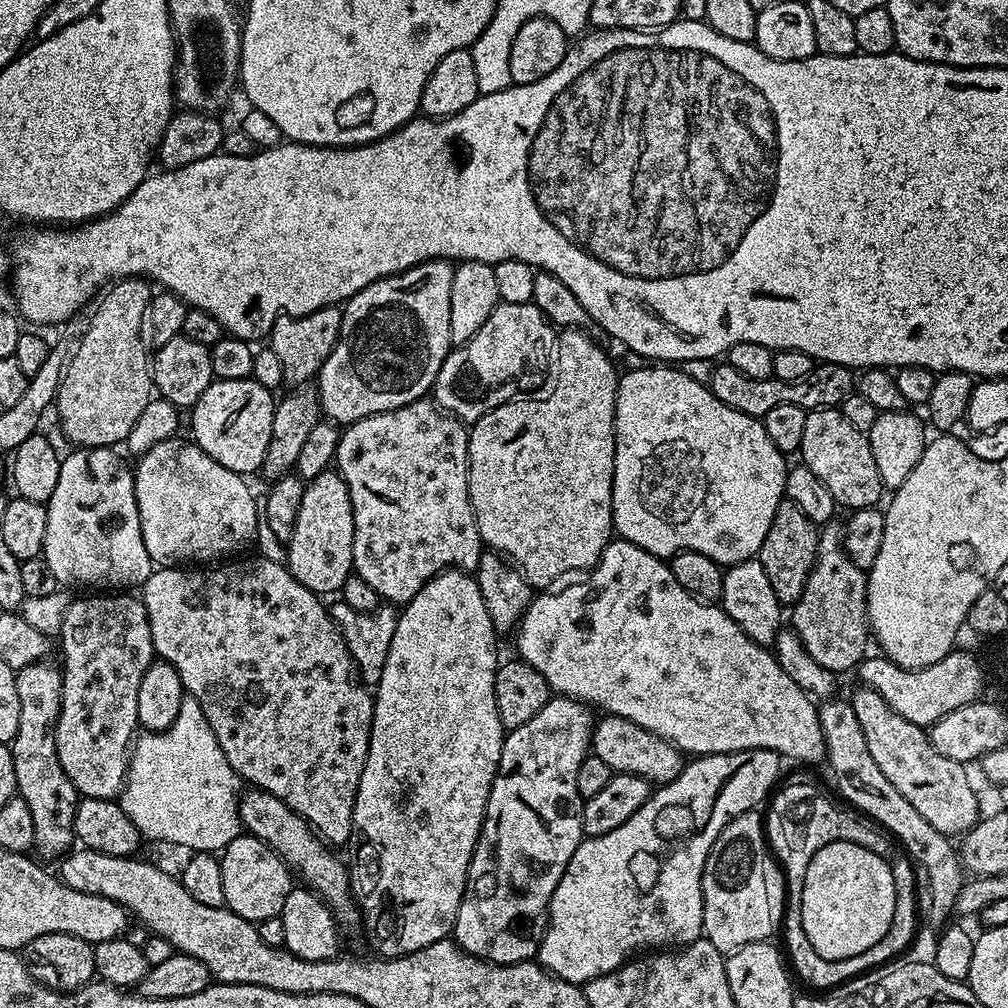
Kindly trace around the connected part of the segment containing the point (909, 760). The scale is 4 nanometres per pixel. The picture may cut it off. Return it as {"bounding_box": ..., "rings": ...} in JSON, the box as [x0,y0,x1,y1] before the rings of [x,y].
{"bounding_box":[850,686,982,838],"rings":[[[863,686],[857,689],[850,696],[850,703],[875,765],[894,784],[903,798],[942,835],[956,838],[971,830],[976,821],[981,819],[982,811],[980,812],[980,800],[972,789],[972,780],[968,777],[969,769],[956,760],[938,754],[938,750],[934,750],[928,740],[927,731],[914,722],[906,722],[902,714],[890,710],[882,694]]]}

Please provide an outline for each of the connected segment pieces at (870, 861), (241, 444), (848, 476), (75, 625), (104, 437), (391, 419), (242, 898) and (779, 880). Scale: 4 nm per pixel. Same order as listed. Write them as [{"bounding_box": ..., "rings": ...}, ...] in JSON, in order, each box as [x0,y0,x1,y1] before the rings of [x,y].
[{"bounding_box":[802,841,897,960],"rings":[[[834,841],[818,850],[814,858],[810,858],[810,866],[806,866],[802,887],[802,930],[806,930],[810,945],[814,946],[814,950],[822,958],[828,960],[854,958],[863,951],[870,950],[890,930],[891,919],[897,913],[896,883],[892,867],[885,857],[852,842]]]},{"bounding_box":[190,379,276,474],"rings":[[[213,379],[212,384],[198,398],[198,402],[190,409],[192,416],[191,439],[214,462],[226,466],[226,470],[249,474],[248,472],[259,473],[264,466],[266,458],[266,446],[270,446],[270,426],[274,422],[274,410],[276,400],[274,399],[273,389],[262,386],[254,379],[247,380],[218,380]]]},{"bounding_box":[799,407,886,510],"rings":[[[839,407],[813,408],[808,412],[799,455],[803,464],[818,474],[822,486],[834,494],[837,505],[844,507],[845,504],[848,510],[855,510],[875,508],[881,503],[880,495],[885,495],[886,489],[878,474],[878,465],[874,462],[874,450],[870,450],[867,435],[854,430]]]},{"bounding_box":[56,594,154,800],"rings":[[[96,594],[100,596],[84,596],[81,600],[73,599],[66,610],[66,618],[60,627],[58,637],[58,652],[64,655],[64,664],[62,671],[64,681],[62,682],[62,706],[58,714],[56,723],[56,745],[58,746],[59,761],[62,762],[62,768],[66,770],[66,778],[74,782],[77,793],[81,797],[102,798],[111,800],[121,795],[125,779],[128,774],[128,758],[130,755],[130,745],[138,732],[138,690],[142,686],[142,674],[154,662],[154,653],[152,650],[152,639],[150,638],[150,622],[146,614],[146,606],[143,599],[136,600],[132,594]]]},{"bounding_box":[54,278,154,446],"rings":[[[143,278],[117,280],[99,297],[100,305],[90,312],[88,328],[64,370],[54,405],[60,428],[72,446],[123,445],[130,430],[134,430],[134,422],[142,418],[142,410],[154,398],[150,349],[141,336],[143,315],[153,295],[149,281]]]},{"bounding_box":[334,399,482,606],"rings":[[[431,399],[415,400],[401,408],[379,412],[373,416],[362,418],[358,422],[347,425],[340,433],[338,450],[334,461],[340,477],[346,482],[350,490],[350,502],[354,510],[354,550],[352,551],[352,567],[354,572],[366,580],[374,588],[379,599],[392,606],[403,606],[411,602],[414,594],[426,586],[439,572],[446,572],[449,568],[459,568],[461,572],[475,573],[482,541],[480,531],[474,518],[474,510],[468,493],[468,433],[465,421],[448,415],[443,408],[437,406]]]},{"bounding_box":[220,834,294,922],"rings":[[[241,834],[224,847],[220,865],[228,909],[253,922],[279,916],[286,898],[292,893],[294,880],[288,865],[269,844],[264,844],[257,836]]]},{"bounding_box":[702,811,785,954],"rings":[[[759,811],[744,812],[718,834],[706,858],[702,874],[703,935],[725,954],[747,944],[771,941],[772,935],[781,931],[785,899],[784,873],[770,851],[765,821]]]}]

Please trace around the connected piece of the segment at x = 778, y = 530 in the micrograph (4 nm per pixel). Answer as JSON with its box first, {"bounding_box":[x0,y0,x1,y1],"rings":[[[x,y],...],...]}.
{"bounding_box":[758,498,820,605],"rings":[[[786,498],[781,500],[778,510],[774,510],[774,522],[770,522],[770,530],[766,530],[766,538],[758,553],[762,568],[766,570],[766,577],[770,580],[771,589],[774,590],[781,605],[795,604],[796,599],[802,594],[802,586],[806,586],[806,578],[816,561],[816,551],[819,545],[820,534],[817,525],[812,524],[810,518],[806,518],[806,514],[802,514],[802,510],[798,510],[798,506],[794,506],[794,502],[790,502]]]}

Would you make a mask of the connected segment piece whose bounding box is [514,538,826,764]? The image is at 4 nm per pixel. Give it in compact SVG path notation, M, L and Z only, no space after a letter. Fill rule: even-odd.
M613 538L602 550L600 560L577 584L564 588L561 592L544 590L533 595L530 606L524 611L524 616L515 629L516 648L519 659L526 661L542 678L546 678L549 689L572 700L581 700L593 709L622 718L630 718L630 722L638 722L646 730L658 734L666 742L679 748L681 753L696 756L710 756L713 752L741 752L742 750L770 750L777 752L782 758L788 756L792 760L801 760L804 764L816 764L825 759L825 744L822 724L819 722L819 707L817 701L793 682L778 666L775 655L767 647L756 644L744 633L734 620L724 612L724 609L712 602L697 600L682 586L678 586L678 578L674 578L671 567L661 557L650 554L628 540Z

